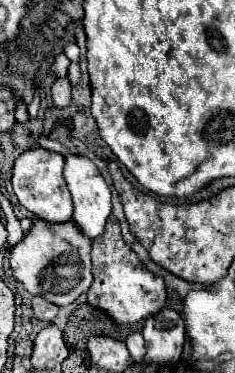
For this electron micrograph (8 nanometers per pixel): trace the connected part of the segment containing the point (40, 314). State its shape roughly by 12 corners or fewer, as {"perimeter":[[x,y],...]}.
{"perimeter":[[42,296],[32,298],[32,310],[38,320],[52,322],[58,306]]}

